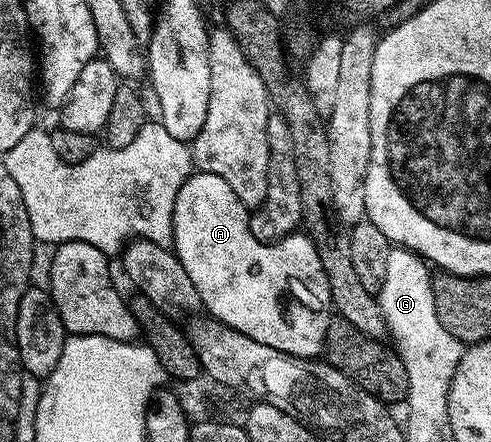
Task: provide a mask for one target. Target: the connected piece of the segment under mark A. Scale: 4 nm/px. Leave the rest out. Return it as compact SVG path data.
M194 172L183 184L183 188L179 190L179 196L175 200L172 249L175 251L178 260L183 264L187 276L191 276L191 284L195 284L195 290L199 292L201 297L201 306L204 309L209 309L207 314L210 319L216 319L227 324L233 330L243 332L243 336L251 336L251 340L259 340L259 344L267 344L267 348L279 348L279 352L290 354L296 358L317 358L325 349L327 328L335 317L327 272L323 270L323 260L319 258L317 246L305 232L289 234L282 242L268 243L255 240L255 236L249 227L250 217L250 211L239 200L239 196L235 196L235 192L231 192L231 184L227 184L227 180L223 180L214 174Z

